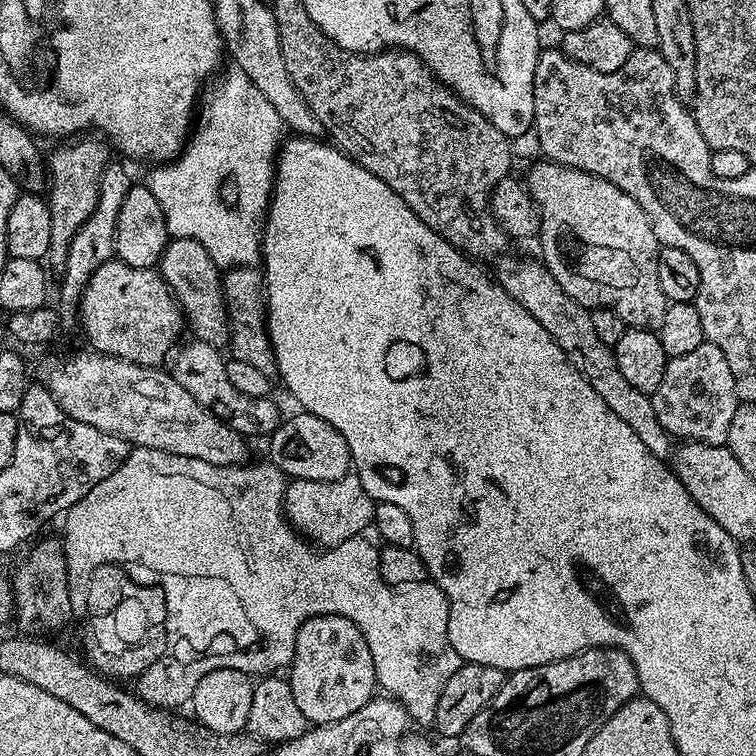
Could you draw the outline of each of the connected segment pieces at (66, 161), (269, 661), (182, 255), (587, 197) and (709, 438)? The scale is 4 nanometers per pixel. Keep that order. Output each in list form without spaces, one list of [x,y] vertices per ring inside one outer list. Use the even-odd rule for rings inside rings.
[[[72,138],[57,150],[46,164],[50,177],[46,189],[46,199],[50,206],[50,250],[46,257],[49,269],[63,270],[66,256],[70,254],[70,244],[74,242],[74,234],[82,230],[86,218],[94,214],[94,206],[98,206],[98,190],[102,182],[102,174],[110,163],[110,148],[103,139],[84,140],[88,138]]]
[[[133,447],[122,466],[118,466],[110,478],[102,478],[102,482],[98,482],[98,486],[87,492],[63,517],[62,539],[68,572],[82,566],[82,572],[86,574],[86,564],[90,566],[86,556],[94,554],[95,568],[98,562],[116,564],[132,588],[154,590],[162,596],[162,622],[156,624],[156,630],[154,626],[150,630],[162,632],[162,650],[152,662],[148,662],[149,668],[134,680],[140,699],[145,704],[169,710],[179,709],[179,704],[187,705],[198,682],[202,682],[206,674],[224,668],[224,660],[206,658],[226,658],[226,654],[240,654],[240,648],[252,648],[252,644],[256,644],[252,622],[262,630],[260,640],[264,640],[266,634],[270,642],[266,648],[240,654],[240,672],[272,674],[280,670],[276,668],[287,669],[291,665],[302,622],[315,616],[348,616],[354,626],[364,632],[370,646],[377,685],[391,699],[399,700],[413,725],[421,724],[431,729],[442,689],[462,663],[458,650],[454,650],[448,641],[449,602],[442,589],[437,584],[425,582],[411,585],[410,590],[393,590],[380,577],[377,545],[364,540],[363,535],[350,538],[337,548],[317,550],[297,533],[284,515],[284,473],[271,462],[252,463],[214,466],[202,462],[202,458]],[[177,572],[220,572],[224,580],[232,580],[236,592],[218,580],[196,578],[189,582],[184,576],[176,576]],[[168,608],[180,608],[180,612],[176,612],[176,624],[170,624],[172,632],[168,630]],[[184,632],[186,644],[176,644],[180,650],[174,654],[174,660],[168,661],[168,656],[172,656],[172,642],[176,642],[178,636],[184,638]]]
[[[181,236],[169,239],[158,265],[158,271],[168,284],[168,289],[176,297],[180,311],[184,313],[187,331],[195,339],[206,342],[218,350],[229,343],[228,311],[224,301],[224,281],[222,269],[206,254],[202,242],[194,242]]]
[[[543,163],[529,170],[526,183],[540,211],[539,255],[550,274],[554,274],[558,286],[562,286],[562,290],[566,290],[566,294],[570,294],[570,298],[584,308],[614,310],[614,314],[618,314],[628,328],[659,330],[670,302],[662,294],[662,285],[658,283],[658,254],[662,245],[642,206],[638,206],[630,194],[618,190],[614,182],[606,182],[606,178],[598,178],[577,168],[567,168],[564,164]]]
[[[708,341],[687,354],[671,357],[663,380],[658,390],[651,393],[651,398],[658,422],[662,423],[671,437],[710,445],[727,443],[731,419],[740,403],[736,379],[730,371],[726,356],[718,346]]]

